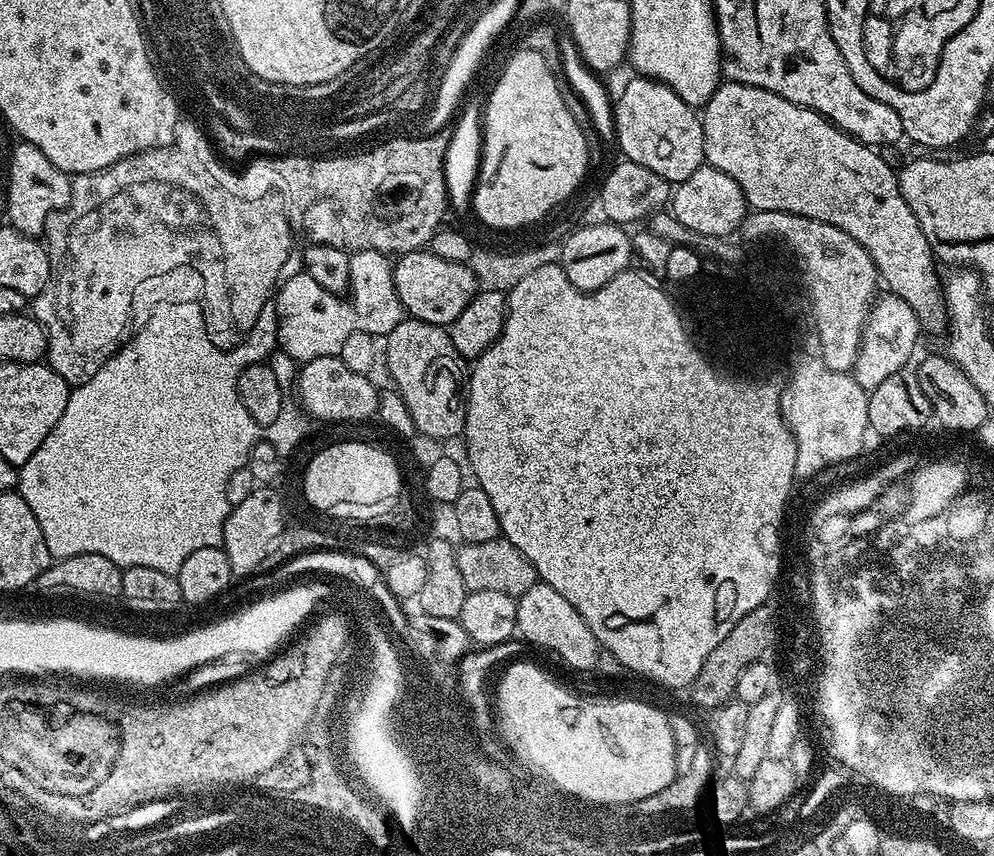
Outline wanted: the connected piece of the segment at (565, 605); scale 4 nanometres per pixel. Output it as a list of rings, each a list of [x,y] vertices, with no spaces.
[[[537,582],[516,600],[516,631],[529,645],[537,644],[540,648],[549,648],[556,656],[561,656],[566,663],[578,671],[595,669],[596,657],[601,652],[601,645],[596,642],[596,635],[586,626],[582,614],[558,594],[549,584]]]

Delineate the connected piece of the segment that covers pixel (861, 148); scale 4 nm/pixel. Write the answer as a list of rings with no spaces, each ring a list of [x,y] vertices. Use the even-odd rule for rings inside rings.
[[[731,82],[721,83],[702,108],[704,122],[704,159],[722,174],[730,174],[744,195],[749,209],[758,212],[785,212],[802,218],[815,218],[818,222],[830,222],[838,230],[846,230],[854,242],[858,242],[870,254],[876,273],[891,295],[902,298],[910,310],[920,319],[925,333],[943,333],[947,312],[944,309],[944,289],[941,273],[936,273],[937,257],[931,242],[922,234],[914,210],[906,206],[897,169],[891,168],[875,147],[864,144],[847,132],[824,119],[813,108],[803,108],[786,98],[758,86],[746,86]]]

